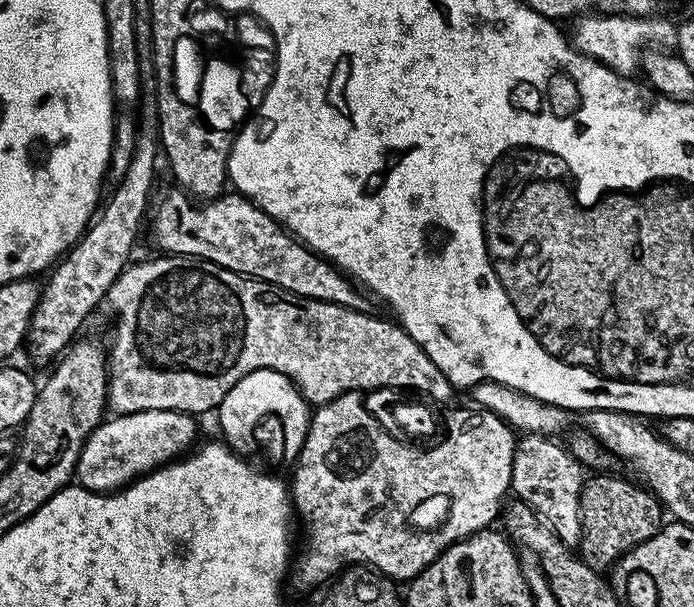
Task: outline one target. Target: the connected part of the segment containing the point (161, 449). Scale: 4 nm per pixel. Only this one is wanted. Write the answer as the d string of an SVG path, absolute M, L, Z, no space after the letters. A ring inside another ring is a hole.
M142 410L111 418L92 431L76 463L75 483L91 492L115 492L126 488L147 472L180 459L197 443L196 424L192 421L195 419L187 412Z

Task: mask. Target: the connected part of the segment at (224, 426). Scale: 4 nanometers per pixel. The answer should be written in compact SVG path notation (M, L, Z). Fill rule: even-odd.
M265 368L262 374L247 376L244 383L229 394L218 415L220 415L220 432L224 435L221 436L223 443L245 458L252 458L252 455L259 450L260 444L269 440L269 432L263 429L270 422L274 422L282 429L280 448L284 451L288 462L292 462L300 455L308 433L310 405L303 394L296 389L295 382L286 378L286 374Z

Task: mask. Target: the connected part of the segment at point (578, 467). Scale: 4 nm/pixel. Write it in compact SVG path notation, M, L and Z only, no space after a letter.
M524 434L516 441L516 453L512 463L511 491L515 499L527 504L539 514L541 520L567 546L580 542L582 518L580 517L580 495L586 479L585 469L567 447L555 444L555 439L546 436Z

